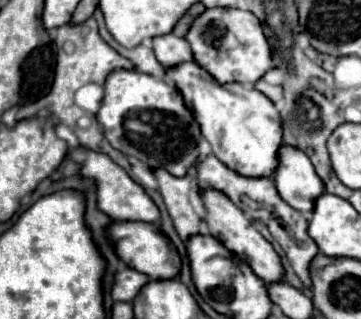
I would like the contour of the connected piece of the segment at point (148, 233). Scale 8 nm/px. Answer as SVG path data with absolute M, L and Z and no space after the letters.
M114 222L110 226L110 238L116 246L116 254L134 270L146 274L150 280L170 280L180 274L182 260L178 250L172 248L172 242L156 224L148 222Z

